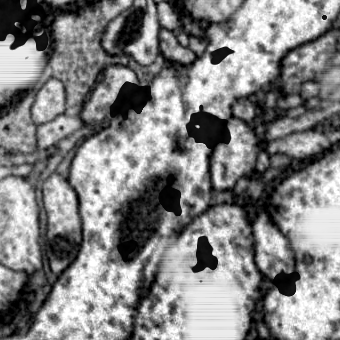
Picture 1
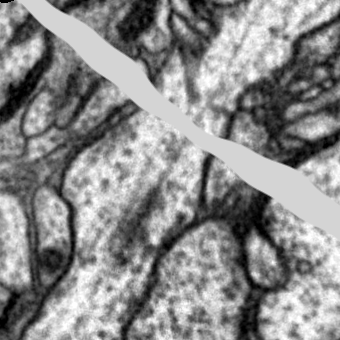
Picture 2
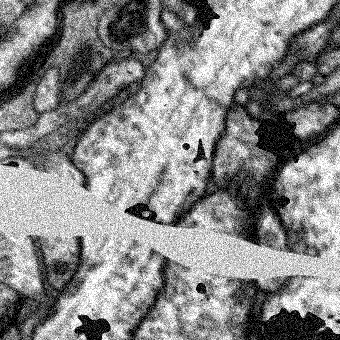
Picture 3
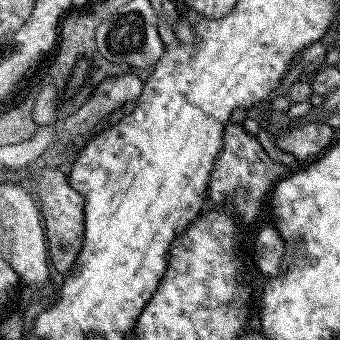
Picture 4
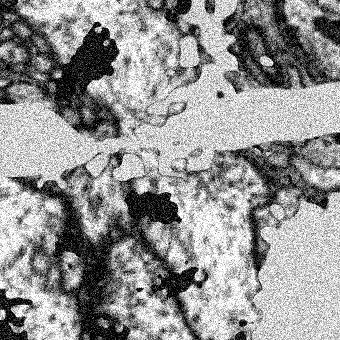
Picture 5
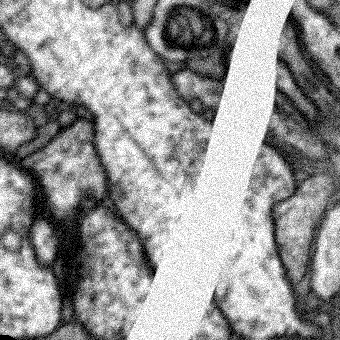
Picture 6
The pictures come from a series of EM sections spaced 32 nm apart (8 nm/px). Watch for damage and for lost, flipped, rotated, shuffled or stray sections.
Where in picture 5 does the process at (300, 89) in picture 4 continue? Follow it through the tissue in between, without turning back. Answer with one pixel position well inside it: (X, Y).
(41, 64)

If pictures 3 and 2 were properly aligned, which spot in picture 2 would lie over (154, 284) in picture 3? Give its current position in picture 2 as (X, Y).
(147, 281)

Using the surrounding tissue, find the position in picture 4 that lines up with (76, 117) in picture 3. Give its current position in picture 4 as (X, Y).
(74, 132)

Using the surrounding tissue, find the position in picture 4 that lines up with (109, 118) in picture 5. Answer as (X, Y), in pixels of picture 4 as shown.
(230, 122)

